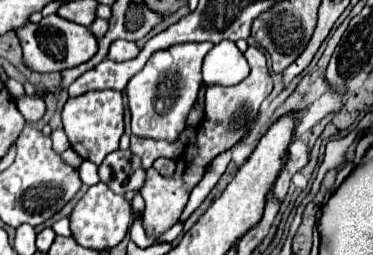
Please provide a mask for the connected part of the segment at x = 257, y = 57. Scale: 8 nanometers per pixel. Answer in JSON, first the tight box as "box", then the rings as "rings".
{"box":[141,47,273,237],"rings":[[[249,47],[245,51],[245,58],[251,67],[251,73],[247,79],[243,79],[233,87],[223,87],[223,85],[207,87],[205,117],[197,131],[197,147],[187,147],[183,151],[183,155],[177,159],[177,171],[173,173],[173,177],[161,177],[155,169],[147,169],[141,195],[145,199],[145,233],[149,237],[161,237],[169,227],[173,227],[179,221],[187,205],[189,193],[201,181],[205,167],[211,163],[211,159],[215,159],[219,153],[233,147],[245,135],[245,127],[251,123],[251,119],[257,117],[259,105],[271,93],[273,81],[265,65],[263,51],[259,51],[257,47]]]}

